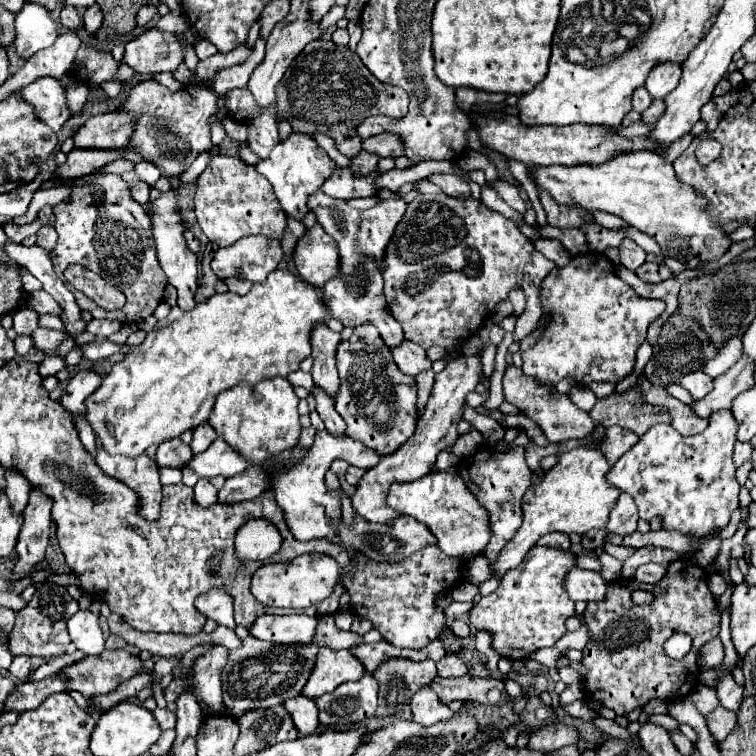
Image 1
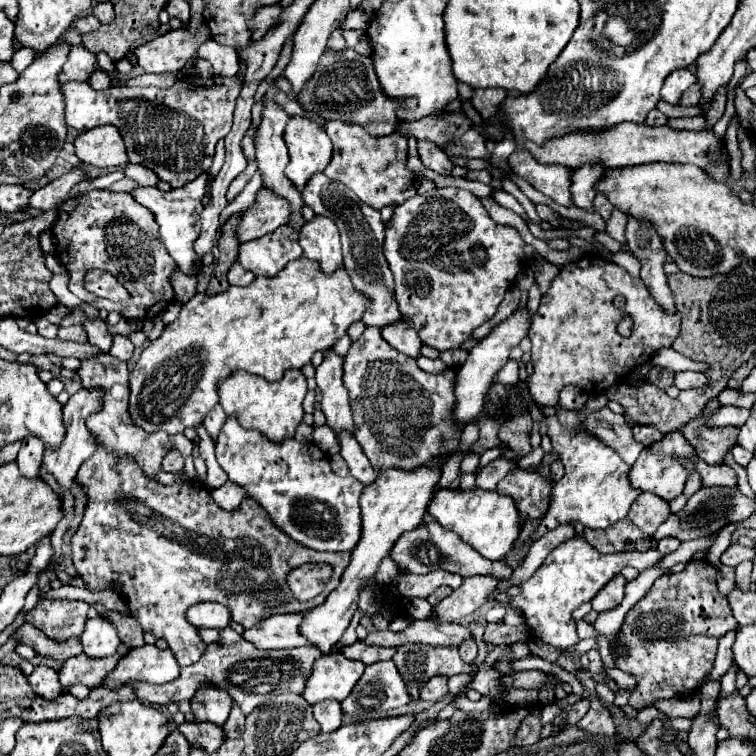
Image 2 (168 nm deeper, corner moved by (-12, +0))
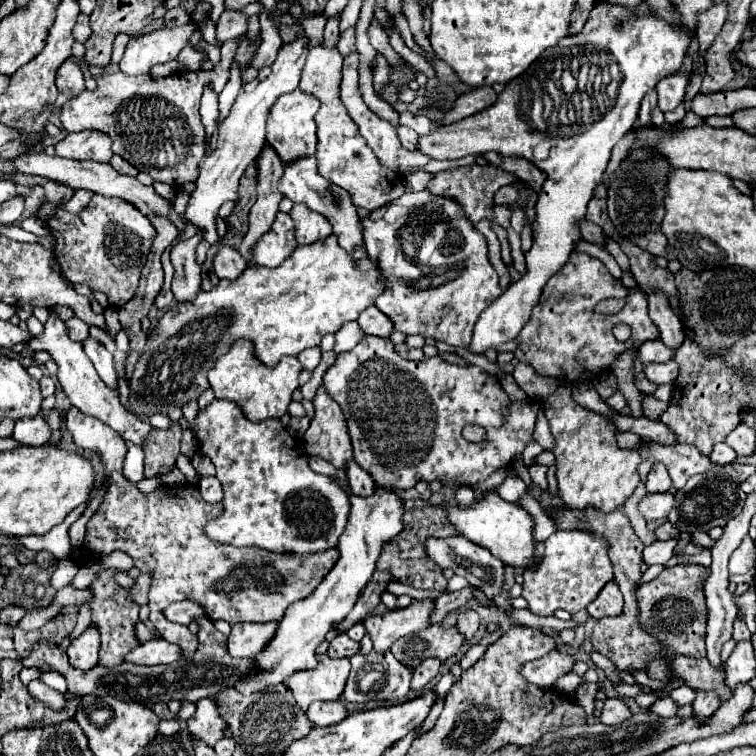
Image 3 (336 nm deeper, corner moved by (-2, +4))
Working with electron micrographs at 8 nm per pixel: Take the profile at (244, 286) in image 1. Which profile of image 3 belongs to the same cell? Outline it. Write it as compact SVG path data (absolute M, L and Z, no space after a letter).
M224 244L218 254L214 256L214 272L218 278L228 278L228 280L236 280L238 274L242 274L248 268L248 264L242 260L242 256L238 254L238 250L234 250L232 246Z

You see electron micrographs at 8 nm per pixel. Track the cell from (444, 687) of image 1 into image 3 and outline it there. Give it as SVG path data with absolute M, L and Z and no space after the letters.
M552 650L544 658L532 660L522 666L522 676L540 688L550 688L562 674L570 672L574 666L574 656L568 650Z

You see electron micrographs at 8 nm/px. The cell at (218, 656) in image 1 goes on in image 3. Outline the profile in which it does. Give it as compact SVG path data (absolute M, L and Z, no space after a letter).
M202 698L196 704L196 714L188 720L188 732L194 740L202 740L208 746L214 746L224 734L226 722L218 716L214 708L214 698Z

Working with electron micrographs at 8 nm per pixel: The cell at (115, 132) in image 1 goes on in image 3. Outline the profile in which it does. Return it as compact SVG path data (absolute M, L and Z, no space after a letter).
M78 132L68 134L56 144L56 154L72 160L98 160L108 162L114 152L110 148L110 138L102 132Z

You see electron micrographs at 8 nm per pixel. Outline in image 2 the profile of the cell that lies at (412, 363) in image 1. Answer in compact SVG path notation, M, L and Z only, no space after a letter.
M400 322L400 324L392 324L392 326L386 326L382 328L382 336L384 340L396 348L398 352L410 356L410 358L420 358L420 348L422 348L422 340L418 336L416 330L412 330L406 322Z

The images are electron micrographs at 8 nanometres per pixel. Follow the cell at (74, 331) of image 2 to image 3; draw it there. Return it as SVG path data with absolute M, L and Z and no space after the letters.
M70 318L68 322L66 322L66 326L68 326L68 332L70 332L70 338L72 340L76 340L76 342L84 342L86 338L88 338L88 328L90 326L86 326L80 318Z

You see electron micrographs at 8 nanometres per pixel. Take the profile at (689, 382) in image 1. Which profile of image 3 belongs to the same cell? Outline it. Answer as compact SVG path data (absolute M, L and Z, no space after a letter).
M668 360L662 364L652 362L652 364L644 366L644 374L654 384L674 384L674 380L678 376L678 364L676 364L676 360Z

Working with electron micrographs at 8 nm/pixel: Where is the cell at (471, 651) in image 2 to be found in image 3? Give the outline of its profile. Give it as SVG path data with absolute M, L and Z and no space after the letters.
M464 610L458 614L458 628L460 632L466 636L466 640L470 640L474 636L474 632L480 626L480 616L474 610Z

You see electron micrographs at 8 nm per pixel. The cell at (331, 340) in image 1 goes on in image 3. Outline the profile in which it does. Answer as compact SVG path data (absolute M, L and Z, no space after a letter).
M324 386L318 388L316 392L314 408L316 408L316 416L310 422L306 434L302 436L306 454L320 456L328 460L334 468L346 470L348 462L354 460L348 426L338 404L334 404L334 400L326 396Z

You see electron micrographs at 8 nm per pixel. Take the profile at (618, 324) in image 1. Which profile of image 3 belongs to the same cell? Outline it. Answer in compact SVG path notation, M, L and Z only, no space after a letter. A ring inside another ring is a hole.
M572 252L568 262L546 282L540 302L532 308L532 316L530 320L524 324L524 328L520 330L520 334L516 336L516 352L514 356L520 362L530 364L538 374L554 378L554 380L568 380L568 382L578 382L582 378L592 378L598 376L600 372L610 370L610 364L618 358L618 354L622 354L628 348L640 348L646 340L654 340L658 338L658 328L654 326L654 322L648 316L648 300L646 294L640 290L626 290L620 282L616 282L610 272L602 266L602 262L598 258L592 258L584 252ZM610 296L616 298L624 298L626 306L618 312L618 314L596 314L594 306L600 300L606 300ZM618 322L626 322L632 328L632 336L628 342L618 342L612 334L614 324Z

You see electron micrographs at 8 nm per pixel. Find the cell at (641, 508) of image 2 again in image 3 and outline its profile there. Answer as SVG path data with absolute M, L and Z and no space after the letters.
M670 492L666 494L648 494L640 504L640 512L646 520L658 520L658 518L666 518L670 508L674 506L674 496Z

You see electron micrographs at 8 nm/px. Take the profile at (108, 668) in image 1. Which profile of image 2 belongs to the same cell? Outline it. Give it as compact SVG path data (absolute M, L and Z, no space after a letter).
M140 646L128 650L116 664L116 668L106 676L106 680L118 680L126 684L128 680L142 680L152 684L164 684L178 676L180 666L172 656L172 650L160 650L156 646Z

